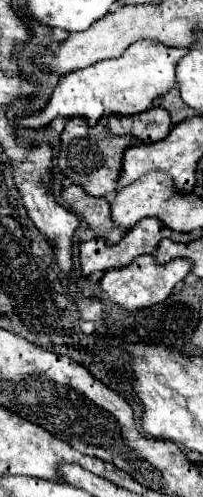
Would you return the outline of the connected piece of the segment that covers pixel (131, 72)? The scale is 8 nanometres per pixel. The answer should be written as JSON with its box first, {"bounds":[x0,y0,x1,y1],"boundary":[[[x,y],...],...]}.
{"bounds":[19,41,187,127],"boundary":[[[137,41],[131,47],[127,47],[119,57],[99,61],[91,67],[85,67],[85,69],[73,71],[73,73],[61,77],[55,91],[53,91],[51,101],[45,107],[45,111],[35,115],[35,117],[21,119],[19,125],[23,125],[23,127],[45,127],[59,115],[61,117],[85,117],[89,121],[89,125],[95,125],[103,115],[111,115],[111,113],[135,115],[135,113],[147,111],[147,109],[153,107],[153,101],[157,97],[163,97],[165,93],[169,93],[177,85],[175,67],[177,67],[181,55],[187,55],[187,51],[185,49],[175,49],[175,47],[165,47],[165,45],[153,45],[149,41]]]}

